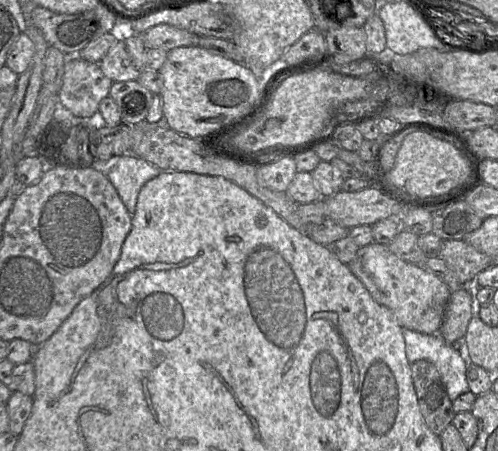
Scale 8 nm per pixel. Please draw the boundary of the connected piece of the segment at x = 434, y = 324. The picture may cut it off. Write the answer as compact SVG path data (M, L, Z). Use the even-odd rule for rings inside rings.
M374 241L360 247L356 256L347 265L373 299L392 312L402 329L437 334L444 321L451 295L449 287L442 279L422 266L400 259L389 250L388 245Z

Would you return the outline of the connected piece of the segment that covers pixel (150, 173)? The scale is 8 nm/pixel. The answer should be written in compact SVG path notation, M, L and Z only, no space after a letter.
M123 154L117 159L113 160L113 165L107 172L107 177L117 190L121 200L126 206L128 212L132 216L136 210L136 204L139 192L143 185L164 172L179 172L179 171L165 171L156 165L152 165L142 158L132 154Z

